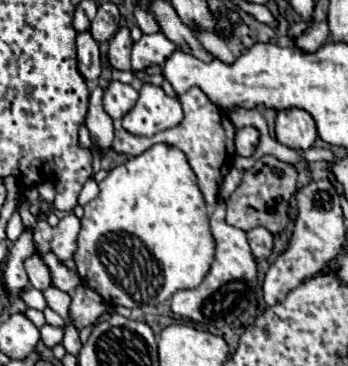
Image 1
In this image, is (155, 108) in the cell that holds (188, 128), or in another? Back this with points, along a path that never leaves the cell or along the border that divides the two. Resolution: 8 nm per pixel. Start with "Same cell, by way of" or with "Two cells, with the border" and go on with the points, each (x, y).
Two cells, with the border (121, 123), (133, 135), (151, 136), (165, 129), (172, 129), (179, 125), (184, 117), (183, 108), (178, 98)

